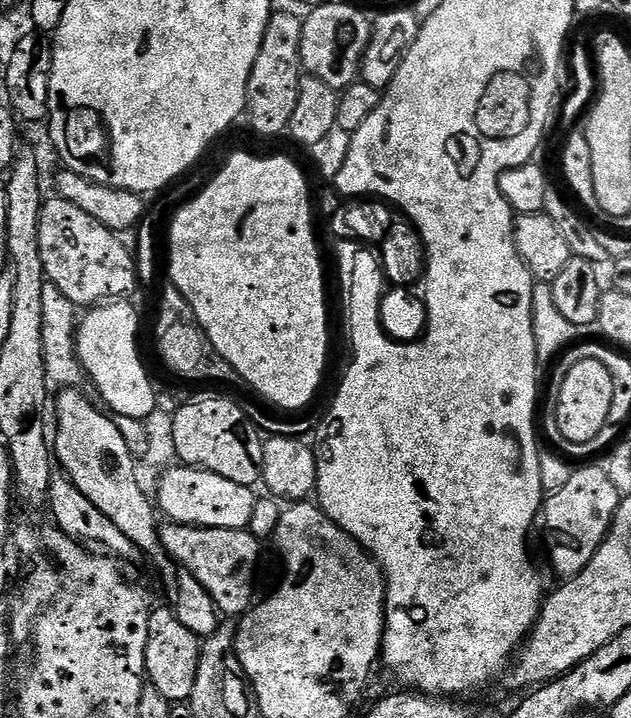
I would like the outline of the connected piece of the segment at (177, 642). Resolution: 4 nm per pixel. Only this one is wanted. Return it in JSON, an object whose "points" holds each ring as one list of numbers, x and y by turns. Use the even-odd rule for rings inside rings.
{"points":[[171,607,160,608,151,613,148,618,148,641,146,642,146,662,144,670,151,687,162,694,169,702,188,702,192,699,194,682,198,678,198,662,200,661,200,649,202,647,201,637,191,633,190,630,182,626,175,611]]}

